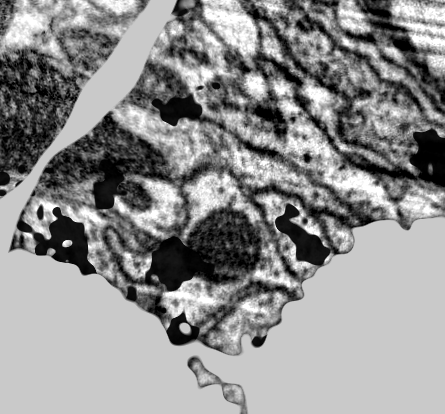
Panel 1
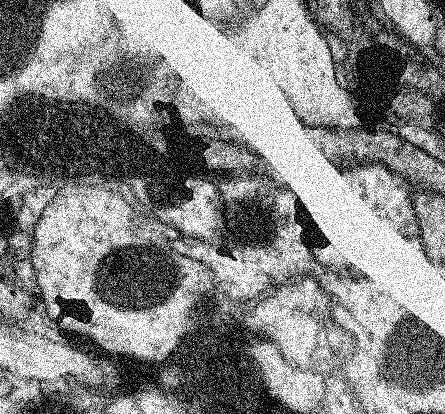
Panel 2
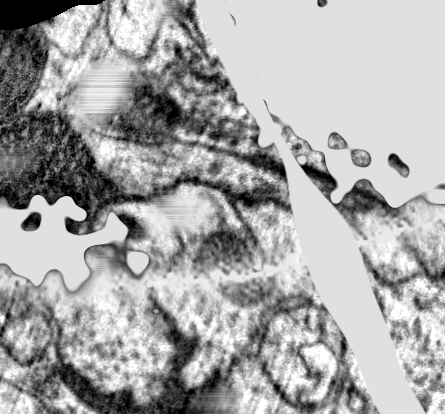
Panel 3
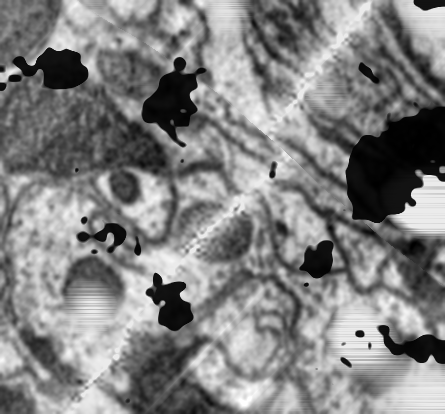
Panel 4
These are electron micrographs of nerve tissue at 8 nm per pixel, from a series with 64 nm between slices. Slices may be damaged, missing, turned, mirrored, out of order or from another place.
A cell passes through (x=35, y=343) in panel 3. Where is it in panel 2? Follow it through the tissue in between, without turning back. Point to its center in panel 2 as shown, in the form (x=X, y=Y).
(x=14, y=302)

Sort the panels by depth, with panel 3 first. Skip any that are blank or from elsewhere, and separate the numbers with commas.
3, 1, 4, 2

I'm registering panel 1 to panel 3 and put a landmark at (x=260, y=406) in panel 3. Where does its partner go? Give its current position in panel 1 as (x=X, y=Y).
(x=205, y=378)

